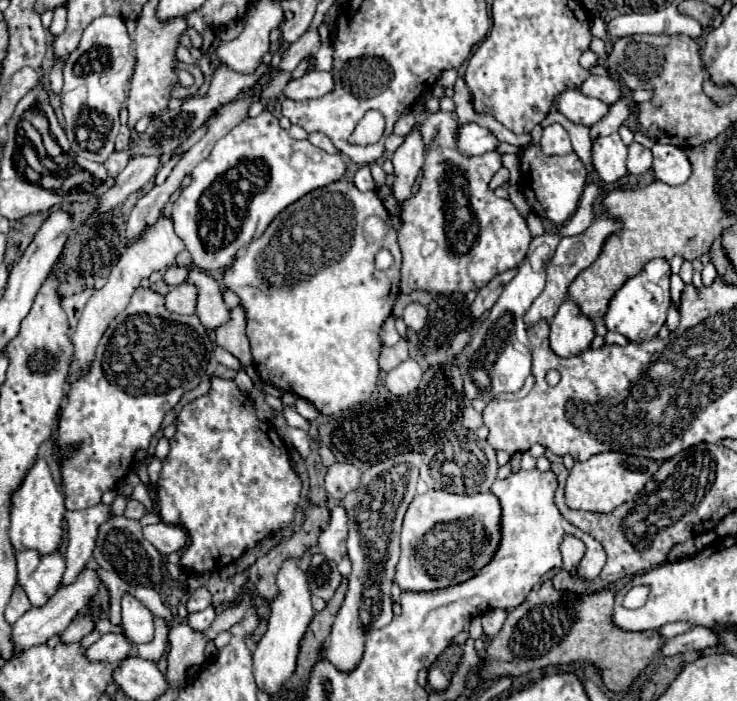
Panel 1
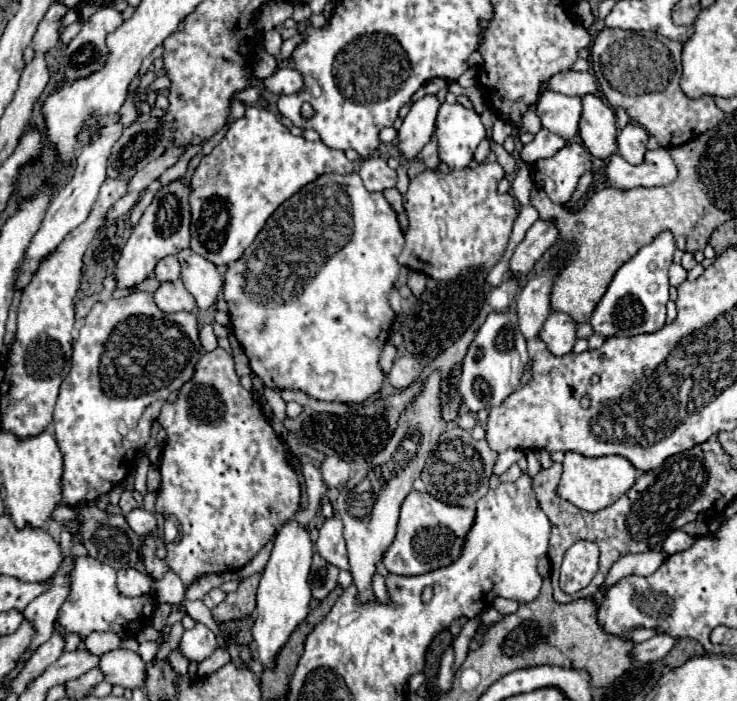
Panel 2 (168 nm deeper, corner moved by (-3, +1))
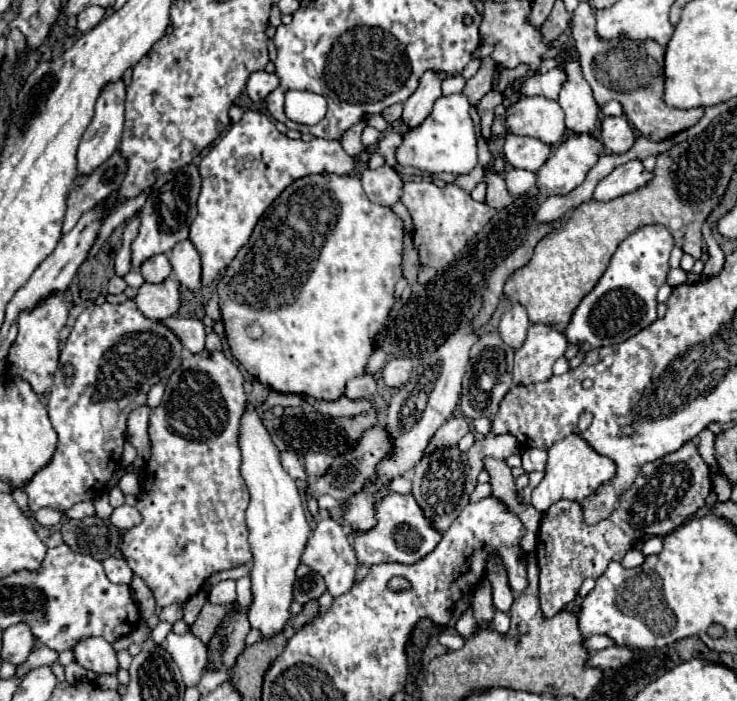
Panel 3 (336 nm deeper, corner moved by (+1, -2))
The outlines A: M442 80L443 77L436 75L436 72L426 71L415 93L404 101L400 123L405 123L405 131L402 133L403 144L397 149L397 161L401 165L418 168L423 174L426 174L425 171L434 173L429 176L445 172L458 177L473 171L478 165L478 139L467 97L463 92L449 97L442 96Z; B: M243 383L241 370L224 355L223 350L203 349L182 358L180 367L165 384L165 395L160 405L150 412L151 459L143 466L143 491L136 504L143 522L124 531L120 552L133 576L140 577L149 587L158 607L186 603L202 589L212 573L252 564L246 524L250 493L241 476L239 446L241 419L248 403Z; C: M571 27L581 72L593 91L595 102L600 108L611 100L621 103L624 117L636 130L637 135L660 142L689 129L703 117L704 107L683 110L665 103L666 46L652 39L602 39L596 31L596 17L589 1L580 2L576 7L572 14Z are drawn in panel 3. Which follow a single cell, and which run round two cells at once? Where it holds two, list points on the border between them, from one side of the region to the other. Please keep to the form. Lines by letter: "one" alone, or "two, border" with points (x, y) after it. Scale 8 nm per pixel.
A: two, border (441, 95), (434, 102), (430, 113), (417, 126), (405, 130)
B: one
C: one

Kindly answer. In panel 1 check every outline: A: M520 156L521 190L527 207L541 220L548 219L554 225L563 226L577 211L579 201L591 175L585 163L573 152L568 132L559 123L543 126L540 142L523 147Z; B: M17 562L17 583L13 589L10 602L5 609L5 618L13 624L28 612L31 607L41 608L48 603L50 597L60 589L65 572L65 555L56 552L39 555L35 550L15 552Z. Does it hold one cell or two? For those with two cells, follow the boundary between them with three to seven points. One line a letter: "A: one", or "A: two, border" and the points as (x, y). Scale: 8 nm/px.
A: two, border (540, 142), (539, 147), (546, 154), (572, 152)
B: two, border (17, 581), (25, 594), (32, 606)

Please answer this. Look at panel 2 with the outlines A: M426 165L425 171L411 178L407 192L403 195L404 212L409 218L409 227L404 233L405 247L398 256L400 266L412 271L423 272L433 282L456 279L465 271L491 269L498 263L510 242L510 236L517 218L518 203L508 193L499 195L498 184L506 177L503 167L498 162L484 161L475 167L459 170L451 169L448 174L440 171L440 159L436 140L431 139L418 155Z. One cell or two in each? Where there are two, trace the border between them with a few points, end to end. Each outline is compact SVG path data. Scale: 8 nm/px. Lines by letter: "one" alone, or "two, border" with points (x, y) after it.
A: one

